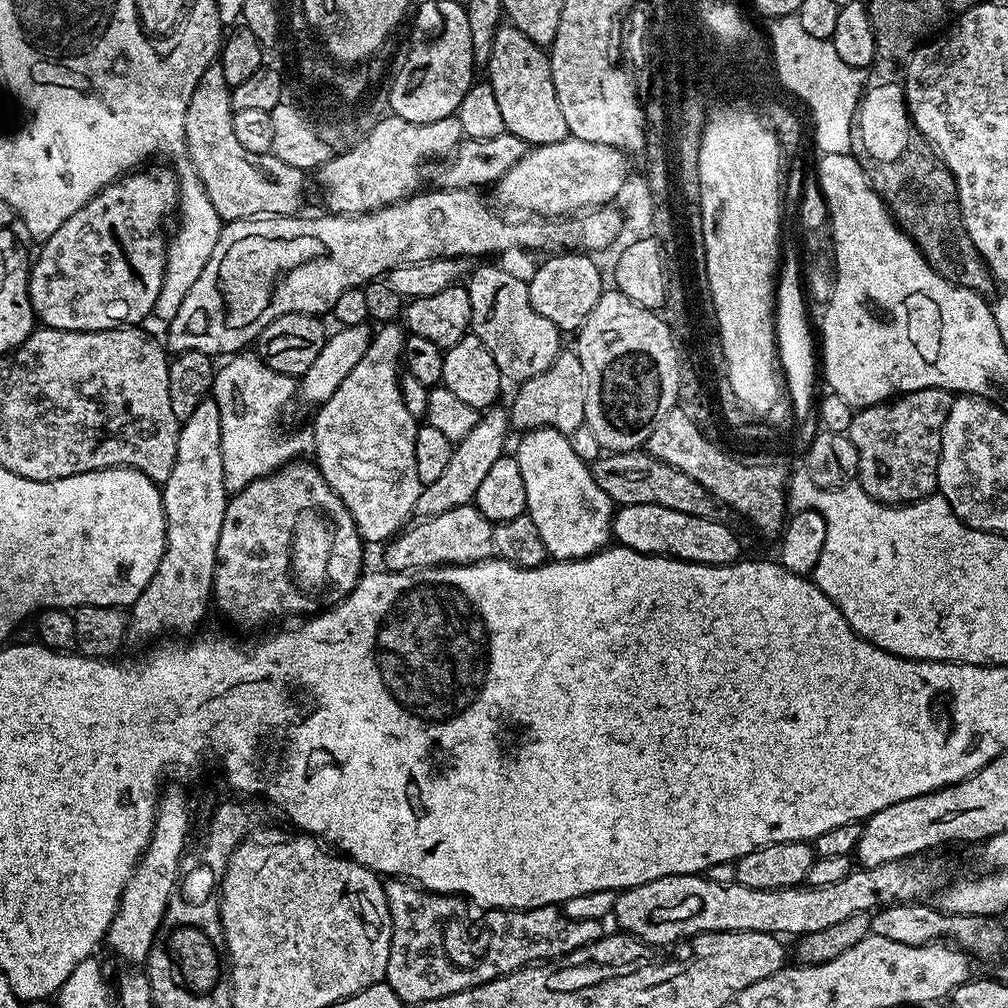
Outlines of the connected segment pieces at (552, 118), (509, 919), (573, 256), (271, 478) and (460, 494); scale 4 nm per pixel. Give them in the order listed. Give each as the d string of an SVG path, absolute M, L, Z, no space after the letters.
M511 26L497 27L486 71L498 110L502 110L504 131L522 138L529 146L569 139L566 117L562 114L562 106L558 106L558 94L554 90L552 61L541 45L530 42L522 30Z
M392 878L384 884L384 893L386 894L386 902L390 910L390 918L392 919L392 937L390 938L390 962L386 966L386 974L384 980L390 986L390 990L394 990L394 994L398 994L398 998L406 1006L418 1006L427 1000L434 998L446 998L450 994L458 994L467 988L473 988L479 984L485 984L491 980L497 980L499 976L505 976L511 972L517 972L519 968L529 967L537 962L552 962L557 958L567 957L569 952L576 948L583 948L585 944L592 944L596 940L600 940L606 934L605 925L599 920L576 920L568 915L557 905L547 904L541 908L486 908L477 910L463 896L443 896L441 892L428 892L425 888L421 888L419 884L413 884L407 880Z
M564 250L552 254L549 260L544 260L536 268L532 280L527 281L530 294L530 306L542 314L542 318L550 318L561 333L572 334L580 329L582 322L594 310L594 302L606 291L606 284L600 277L600 268L591 260L591 255L580 250Z
M297 458L277 468L269 476L250 482L241 492L231 493L222 518L222 530L218 534L216 547L216 569L212 575L212 595L214 608L228 620L233 620L240 628L260 628L271 620L300 618L305 614L321 611L322 604L311 600L298 587L289 569L291 546L296 536L296 526L301 515L315 509L315 504L340 504L340 498L332 491L323 472L308 458Z
M493 406L483 409L480 412L480 421L476 423L474 430L470 430L470 434L466 434L466 438L455 441L446 471L435 482L421 487L415 510L417 517L442 514L445 510L452 510L454 506L466 506L475 501L478 486L482 486L486 474L490 474L490 469L494 467L494 462L498 462L498 458L505 455L506 452L504 443L508 440L508 432L510 433L510 421L508 408L500 407Z

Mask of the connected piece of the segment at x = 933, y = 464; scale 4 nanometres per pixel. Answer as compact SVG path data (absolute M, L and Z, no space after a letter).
M923 388L917 392L905 392L883 404L853 411L847 430L854 450L858 450L858 483L870 499L880 504L899 506L925 500L937 491L938 458L942 450L942 426L946 426L946 414L950 414L953 393L945 388Z

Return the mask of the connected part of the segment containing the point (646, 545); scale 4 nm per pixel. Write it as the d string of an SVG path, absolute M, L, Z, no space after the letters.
M626 504L615 509L611 539L619 547L641 552L644 556L670 556L692 564L734 564L741 559L740 540L727 523L707 520L694 514L682 514L666 506Z

